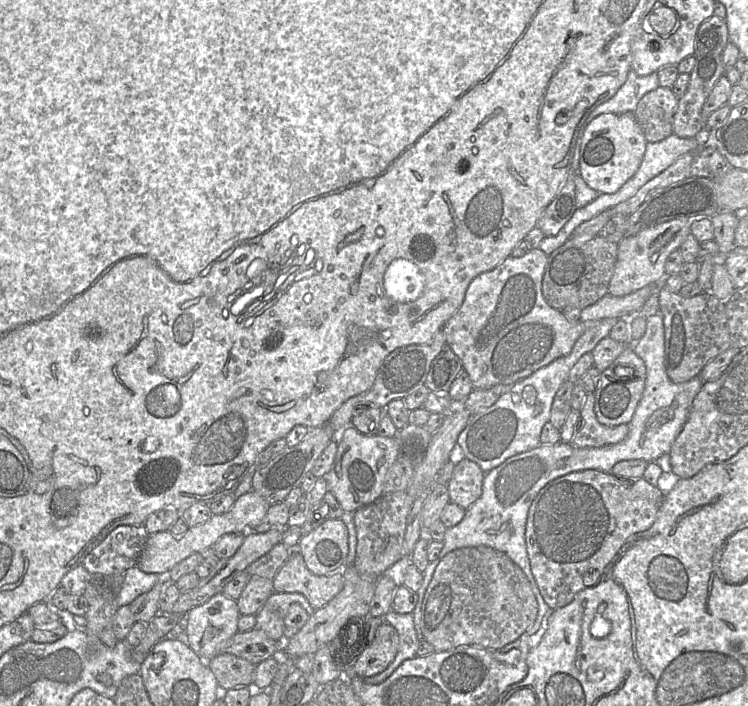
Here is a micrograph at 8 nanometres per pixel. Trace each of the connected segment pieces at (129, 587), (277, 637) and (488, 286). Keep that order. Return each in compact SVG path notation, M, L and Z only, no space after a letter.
M137 566L128 569L120 593L117 595L117 608L130 605L138 596L150 591L158 582L163 581L160 574L145 573Z
M273 593L264 606L255 614L254 629L264 631L271 639L283 644L284 619L289 606L298 603L311 616L315 609L300 593Z
M539 248L528 251L524 256L515 258L509 256L500 265L491 271L487 271L475 277L467 291L461 307L444 325L444 333L446 337L446 344L452 349L456 356L461 360L464 370L468 373L473 388L488 389L495 385L514 385L516 382L528 377L536 370L550 364L554 360L568 355L575 342L584 334L589 328L589 324L584 322L570 322L568 321L563 312L552 308L545 300L542 294L542 280L547 264L548 256Z

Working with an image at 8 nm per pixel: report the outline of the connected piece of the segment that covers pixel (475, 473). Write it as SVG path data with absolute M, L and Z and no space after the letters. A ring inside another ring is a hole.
M468 458L457 463L447 484L450 503L468 509L482 494L485 474L477 463Z

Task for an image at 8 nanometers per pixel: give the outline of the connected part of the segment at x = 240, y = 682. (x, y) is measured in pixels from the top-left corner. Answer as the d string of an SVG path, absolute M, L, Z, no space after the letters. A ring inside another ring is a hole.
M220 653L207 661L207 665L218 685L224 689L230 690L253 683L256 665L245 659L228 653Z

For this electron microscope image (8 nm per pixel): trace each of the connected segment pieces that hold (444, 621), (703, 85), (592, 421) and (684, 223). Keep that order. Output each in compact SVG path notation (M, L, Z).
M489 546L463 547L449 552L435 569L422 605L422 636L436 651L458 646L499 650L519 639L537 613L538 602L525 573L506 553Z
M721 54L695 56L697 61L690 72L687 91L679 98L677 110L673 118L673 134L681 138L692 138L703 135L706 131L702 117L702 109L714 85L724 75L725 66Z
M587 393L582 409L579 411L581 416L579 428L570 442L575 448L599 448L617 444L623 441L629 432L627 424L613 427L601 424L597 420L594 403L594 394Z
M674 219L642 230L634 236L624 237L618 244L618 256L608 294L623 297L645 286L661 282L666 275L667 258L679 249L685 237L691 233L691 222L688 219Z

